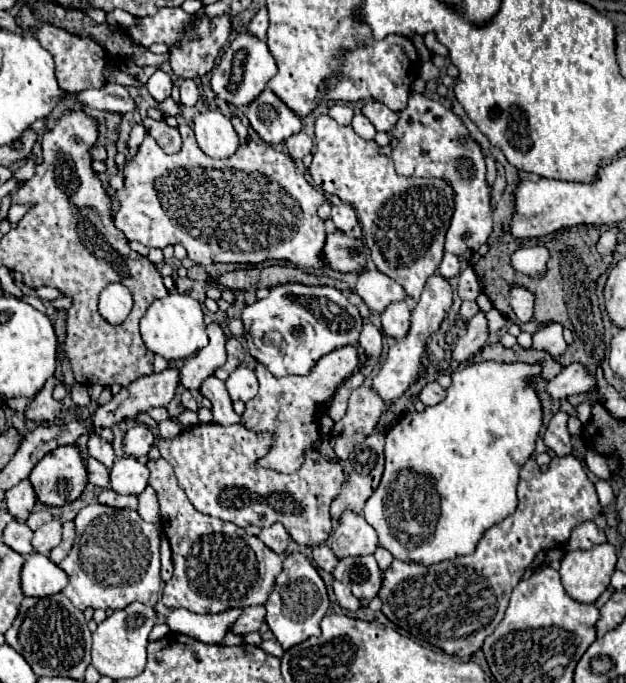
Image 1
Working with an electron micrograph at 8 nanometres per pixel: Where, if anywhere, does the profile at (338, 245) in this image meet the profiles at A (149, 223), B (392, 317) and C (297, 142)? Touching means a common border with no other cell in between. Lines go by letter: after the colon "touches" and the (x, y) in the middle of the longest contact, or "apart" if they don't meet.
A: touches (322, 253)
B: apart
C: apart

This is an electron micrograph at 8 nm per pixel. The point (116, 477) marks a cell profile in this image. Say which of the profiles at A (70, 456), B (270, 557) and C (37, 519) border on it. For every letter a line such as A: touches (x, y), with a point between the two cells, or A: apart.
A: apart
B: touches (148, 471)
C: apart

